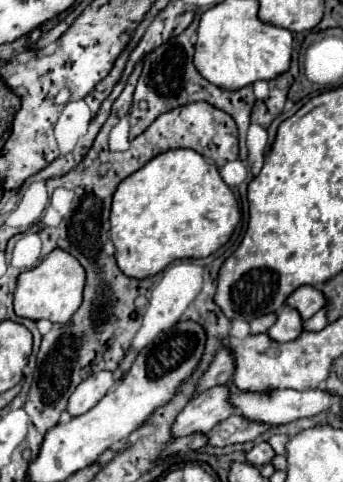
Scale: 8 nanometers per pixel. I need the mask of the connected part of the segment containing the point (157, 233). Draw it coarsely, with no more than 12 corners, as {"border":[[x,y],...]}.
{"border":[[157,155],[113,195],[127,277],[209,257],[241,213],[217,165]]}

